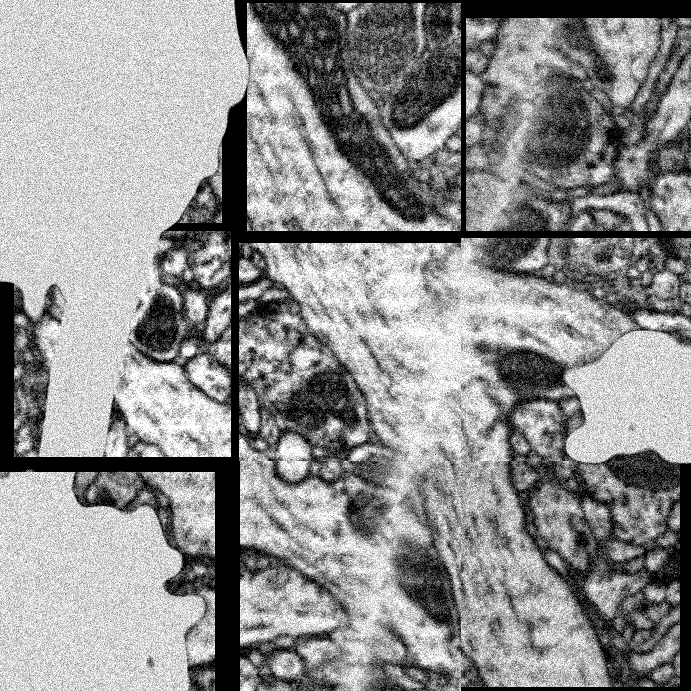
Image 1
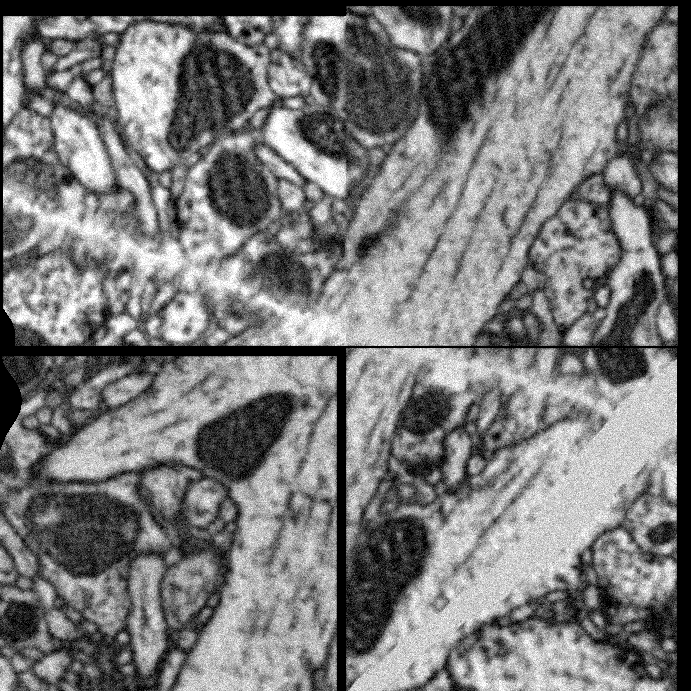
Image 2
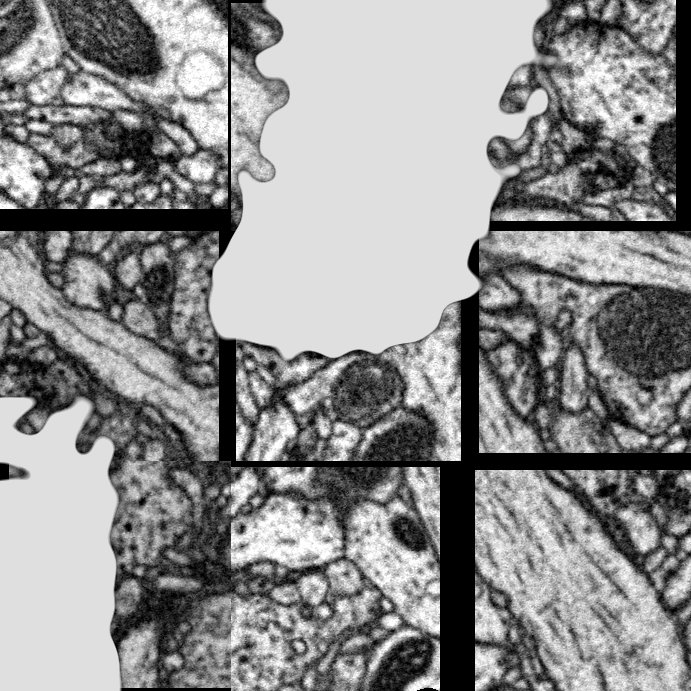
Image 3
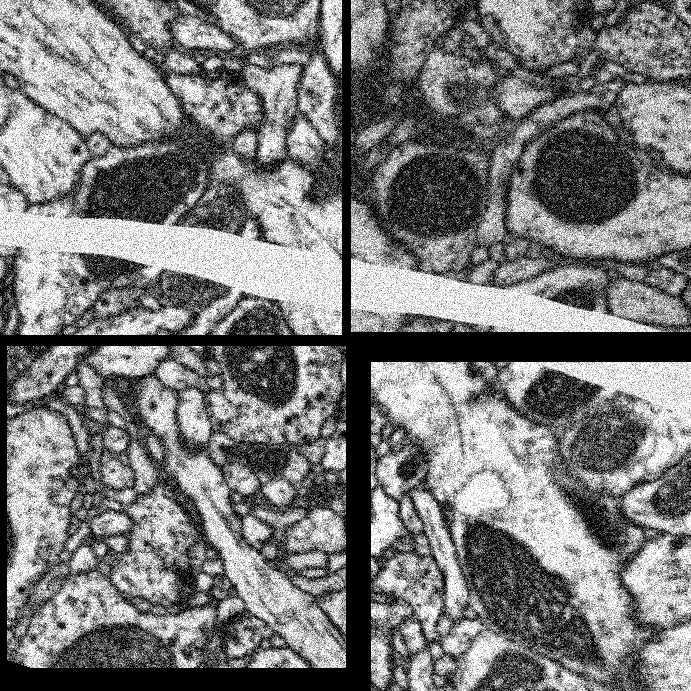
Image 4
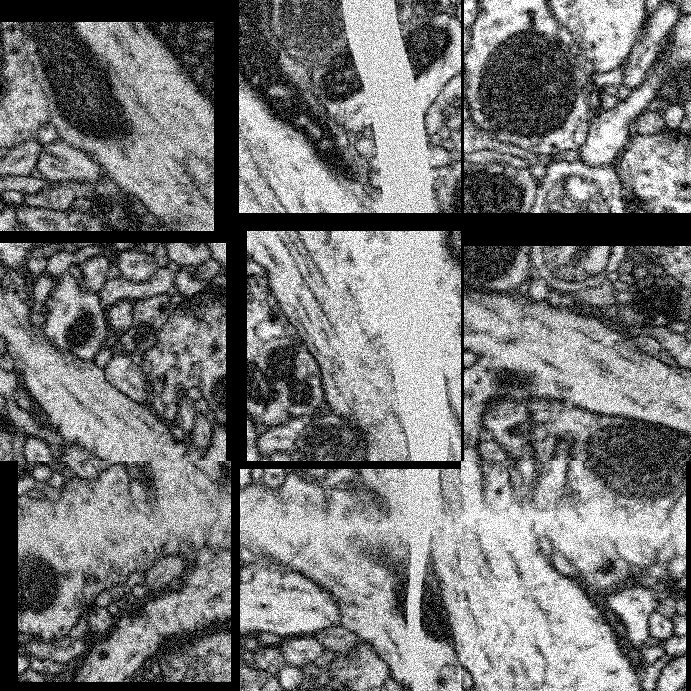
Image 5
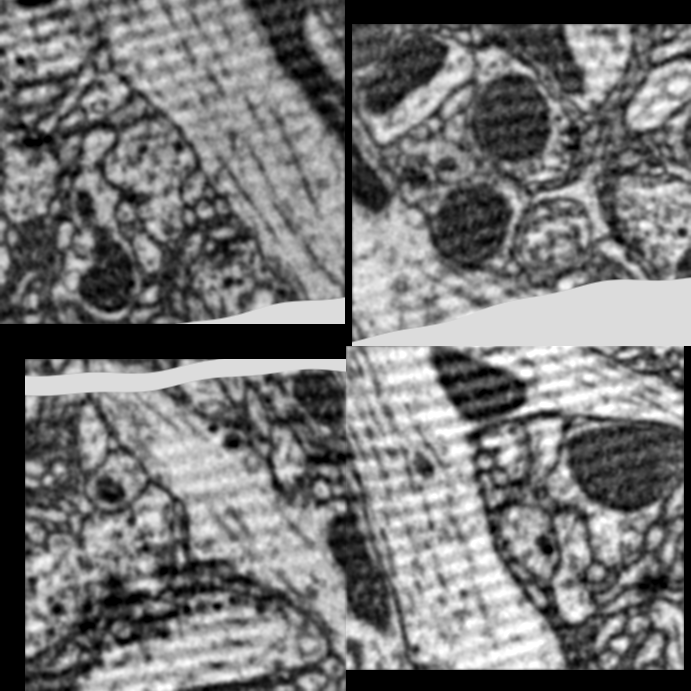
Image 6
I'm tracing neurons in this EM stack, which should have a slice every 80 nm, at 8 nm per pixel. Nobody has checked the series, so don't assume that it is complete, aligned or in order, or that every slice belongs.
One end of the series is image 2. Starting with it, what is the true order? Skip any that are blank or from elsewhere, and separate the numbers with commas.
2, 6, 1, 5, 3, 4

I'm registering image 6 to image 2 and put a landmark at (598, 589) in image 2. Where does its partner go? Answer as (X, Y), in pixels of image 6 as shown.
(171, 549)

